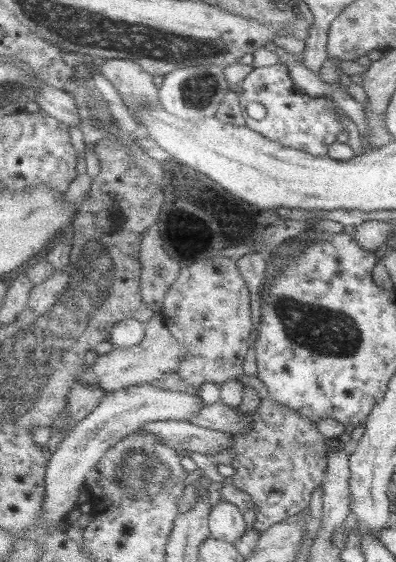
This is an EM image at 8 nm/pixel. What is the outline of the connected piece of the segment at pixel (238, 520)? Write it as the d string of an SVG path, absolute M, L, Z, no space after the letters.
M222 499L210 515L211 536L236 545L247 531L246 523L239 506Z

